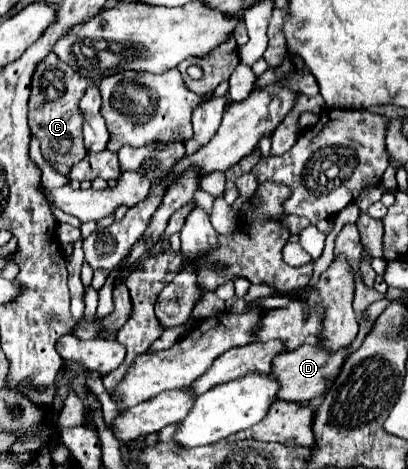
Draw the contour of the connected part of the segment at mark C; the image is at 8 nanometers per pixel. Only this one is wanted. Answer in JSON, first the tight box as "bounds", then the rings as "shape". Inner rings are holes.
{"bounds":[29,54,95,166],"shape":[[[47,54],[45,60],[35,66],[29,96],[29,130],[33,136],[37,136],[41,154],[47,162],[73,166],[87,154],[81,136],[83,116],[77,104],[83,98],[85,90],[91,88],[93,84],[95,84],[93,78],[81,76],[71,66],[57,60],[57,56],[53,54]]]}

